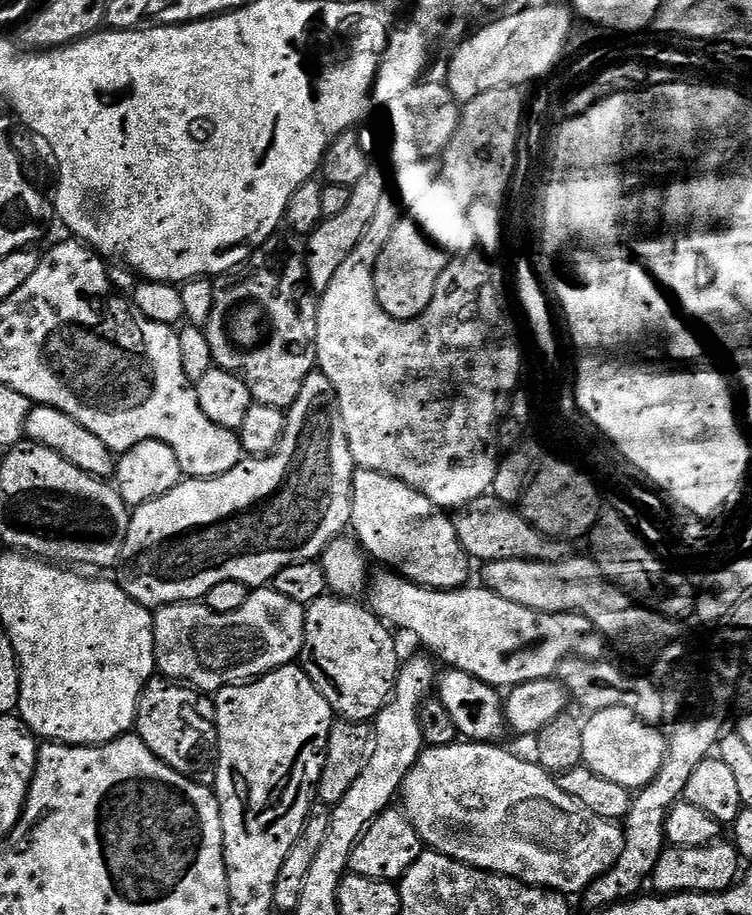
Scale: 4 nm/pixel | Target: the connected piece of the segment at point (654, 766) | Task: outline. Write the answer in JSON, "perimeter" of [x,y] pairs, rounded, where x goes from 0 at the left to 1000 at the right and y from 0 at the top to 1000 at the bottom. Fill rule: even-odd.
{"perimeter":[[[826,774],[795,776],[786,779],[781,786],[775,788],[777,797],[774,798],[775,838],[811,855],[822,855],[822,859],[828,861],[836,863],[858,861],[870,850],[870,846],[875,846],[875,842],[883,832],[883,825],[888,819],[884,801],[882,799],[878,801],[876,795],[854,789],[838,776],[827,776]]]}

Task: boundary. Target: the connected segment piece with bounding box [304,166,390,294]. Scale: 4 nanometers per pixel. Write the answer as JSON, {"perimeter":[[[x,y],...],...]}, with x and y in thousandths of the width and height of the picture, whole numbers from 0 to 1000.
{"perimeter":[[[492,181],[481,195],[467,207],[465,221],[449,234],[432,236],[408,259],[407,274],[404,275],[404,294],[408,297],[410,313],[416,320],[424,321],[439,313],[439,307],[444,305],[444,299],[449,296],[449,291],[460,286],[465,273],[476,269],[481,256],[487,256],[487,247],[492,247],[492,238],[497,238],[497,233],[503,230],[503,221],[508,221],[508,212],[517,209],[519,197],[505,184]]]}

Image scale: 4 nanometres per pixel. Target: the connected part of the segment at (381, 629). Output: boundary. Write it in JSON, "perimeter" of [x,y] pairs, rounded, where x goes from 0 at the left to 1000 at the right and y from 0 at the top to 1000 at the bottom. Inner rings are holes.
{"perimeter":[[[432,649],[404,667],[404,705],[399,711],[398,725],[418,745],[418,750],[439,767],[443,779],[453,787],[499,788],[508,772],[521,763],[527,742],[532,736],[535,716],[527,709],[523,687],[512,682],[495,666],[468,654],[453,654]]]}

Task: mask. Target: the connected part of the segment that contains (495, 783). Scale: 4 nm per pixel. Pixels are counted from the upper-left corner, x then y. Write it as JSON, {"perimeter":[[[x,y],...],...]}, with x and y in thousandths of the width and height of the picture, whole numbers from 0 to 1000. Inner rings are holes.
{"perimeter":[[[608,811],[598,815],[565,816],[543,843],[535,862],[535,886],[559,918],[576,931],[593,933],[626,949],[682,957],[695,966],[711,966],[735,975],[775,976],[827,933],[830,906],[820,897],[802,896],[779,887],[771,878],[745,862],[743,856],[717,835],[695,831],[658,812]]]}

